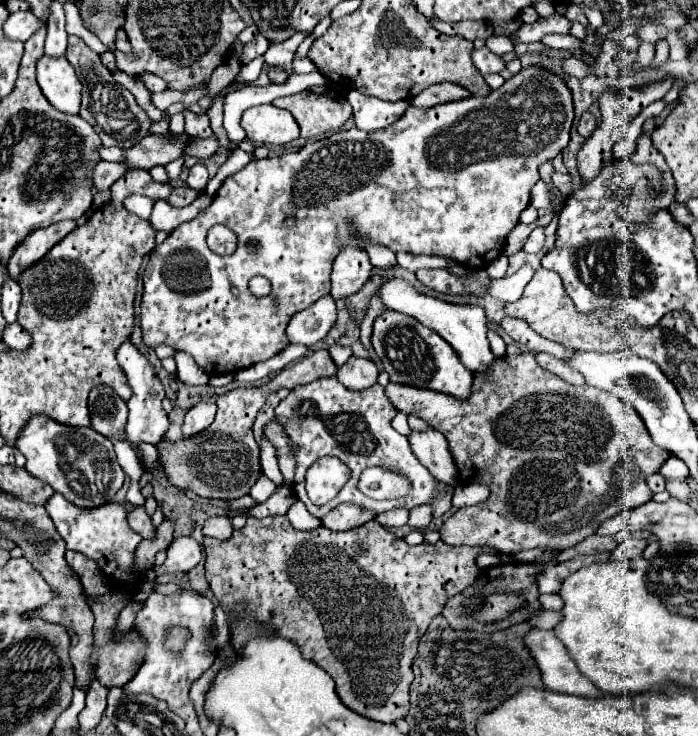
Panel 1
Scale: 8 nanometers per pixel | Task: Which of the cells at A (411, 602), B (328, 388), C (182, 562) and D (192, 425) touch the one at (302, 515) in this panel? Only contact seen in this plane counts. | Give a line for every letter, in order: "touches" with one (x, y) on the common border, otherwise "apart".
A: touches (300, 529)
B: touches (307, 510)
C: apart
D: apart

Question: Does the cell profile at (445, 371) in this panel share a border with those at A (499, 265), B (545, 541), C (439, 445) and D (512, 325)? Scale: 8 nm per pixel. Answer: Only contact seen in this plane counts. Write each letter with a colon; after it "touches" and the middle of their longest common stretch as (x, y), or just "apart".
A: apart
B: touches (435, 390)
C: apart
D: apart

